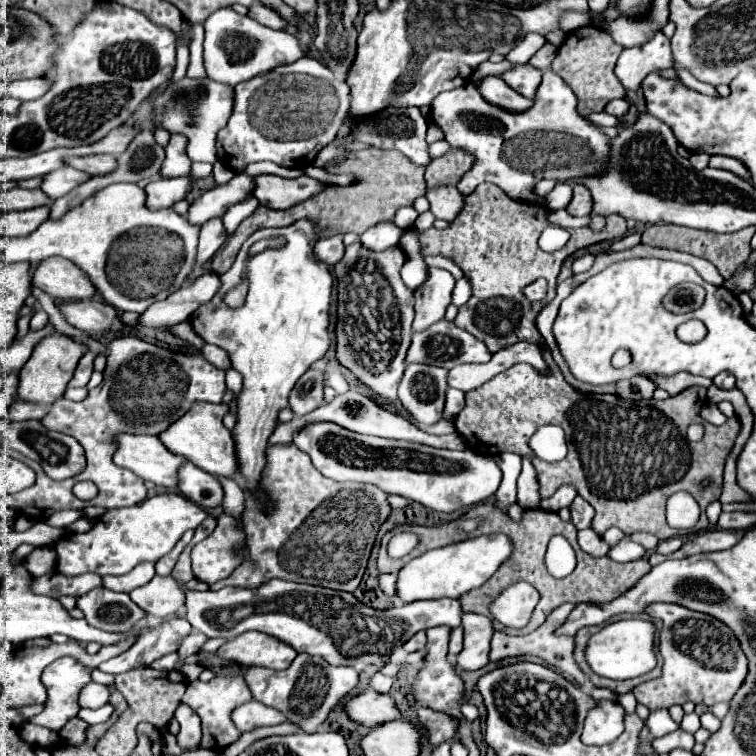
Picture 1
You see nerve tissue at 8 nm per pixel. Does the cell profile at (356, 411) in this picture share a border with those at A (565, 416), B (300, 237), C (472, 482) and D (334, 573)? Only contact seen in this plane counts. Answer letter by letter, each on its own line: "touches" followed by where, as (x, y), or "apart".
A: touches (463, 438)
B: touches (271, 432)
C: touches (369, 434)
D: touches (280, 444)

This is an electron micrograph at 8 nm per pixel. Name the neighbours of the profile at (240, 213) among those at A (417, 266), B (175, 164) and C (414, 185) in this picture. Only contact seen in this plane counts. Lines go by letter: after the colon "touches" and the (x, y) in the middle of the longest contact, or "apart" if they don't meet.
A: apart
B: apart
C: touches (243, 220)

